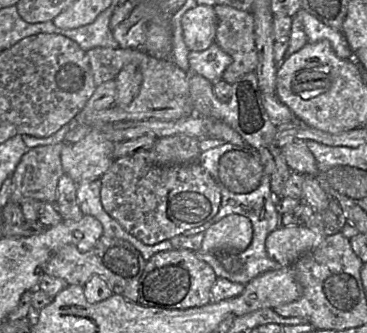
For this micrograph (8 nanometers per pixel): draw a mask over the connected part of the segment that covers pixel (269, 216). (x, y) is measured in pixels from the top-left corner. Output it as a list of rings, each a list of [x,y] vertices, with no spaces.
[[[211,137],[200,139],[199,148],[202,153],[197,162],[210,173],[218,185],[222,197],[221,205],[212,219],[200,226],[186,230],[182,235],[193,236],[205,232],[210,226],[231,214],[245,216],[252,223],[253,237],[248,248],[238,254],[243,262],[241,271],[237,273],[227,272],[214,253],[201,252],[200,250],[196,252],[198,257],[212,267],[217,278],[225,278],[231,282],[244,285],[264,272],[279,269],[281,266],[269,257],[265,241],[272,231],[281,226],[282,216],[276,210],[276,205],[281,198],[275,196],[271,191],[271,176],[266,173],[258,150],[254,150],[250,146],[234,145]]]

